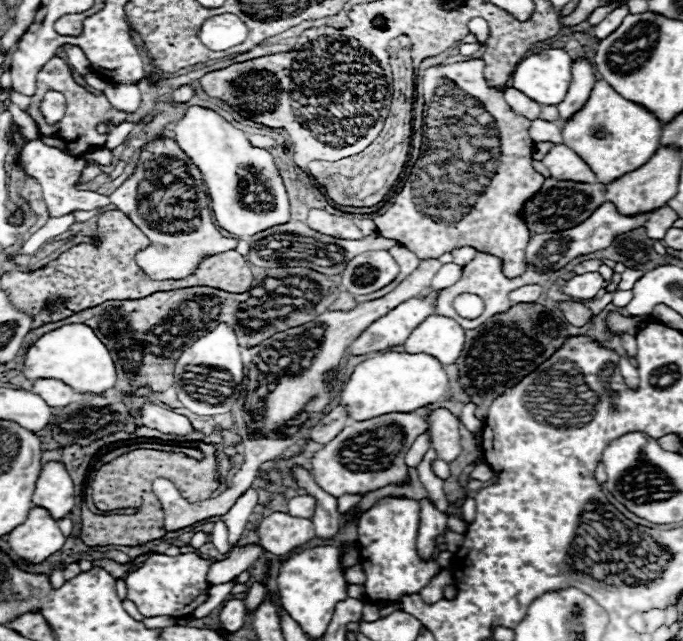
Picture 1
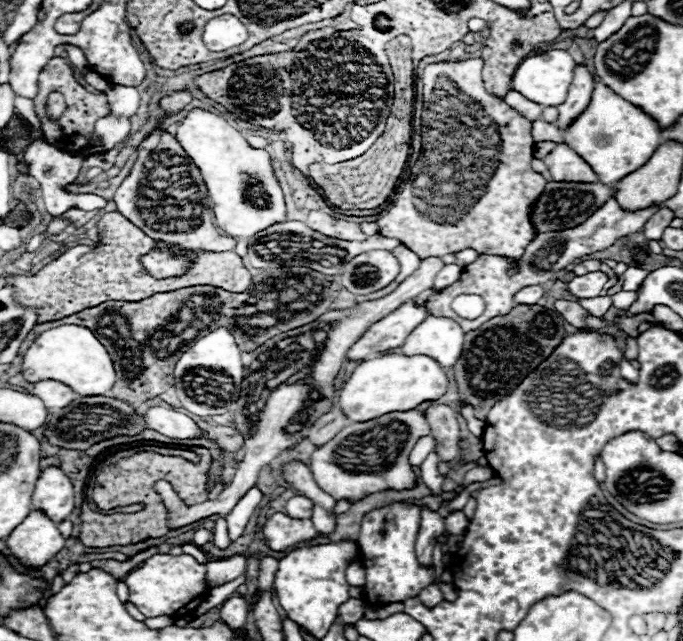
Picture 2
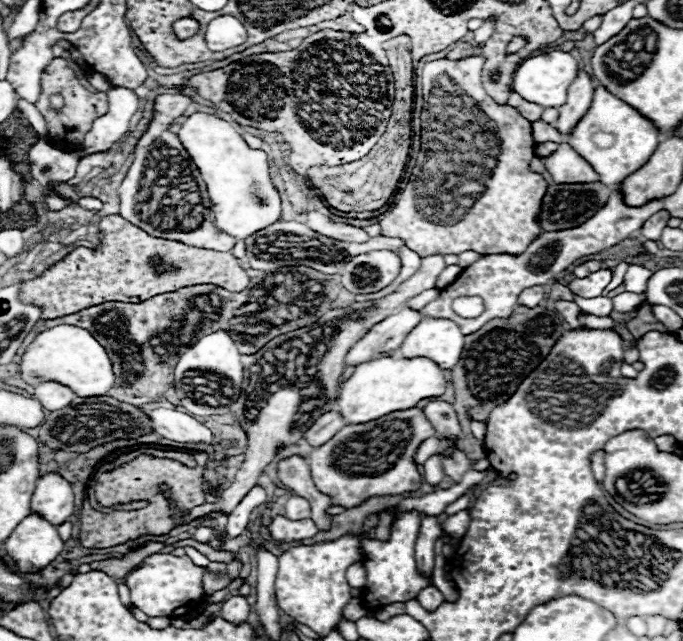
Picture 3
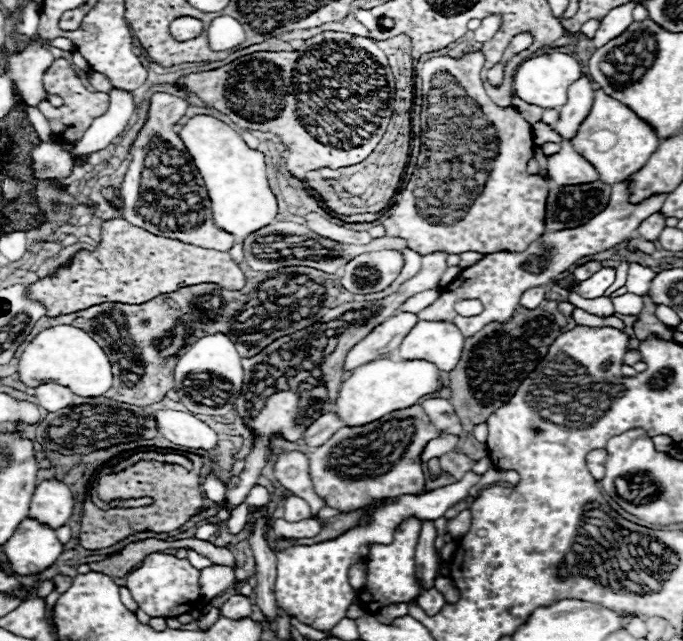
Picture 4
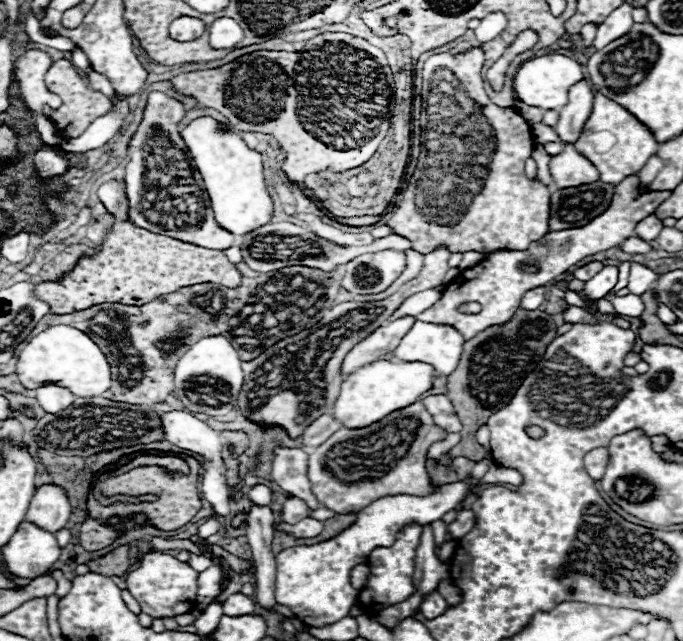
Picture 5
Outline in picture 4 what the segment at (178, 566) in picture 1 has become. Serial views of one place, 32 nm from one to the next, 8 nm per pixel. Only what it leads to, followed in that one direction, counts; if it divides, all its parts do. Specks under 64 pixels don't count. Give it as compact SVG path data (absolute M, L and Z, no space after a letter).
M150 554L142 560L142 566L132 570L126 578L126 586L132 592L134 602L148 616L174 618L192 610L200 598L200 570L194 568L188 558L176 558L172 554Z

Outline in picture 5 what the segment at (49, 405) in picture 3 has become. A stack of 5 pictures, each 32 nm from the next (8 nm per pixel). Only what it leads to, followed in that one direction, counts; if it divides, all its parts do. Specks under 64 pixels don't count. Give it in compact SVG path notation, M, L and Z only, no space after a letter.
M46 384L46 386L40 386L36 390L36 400L38 404L50 412L50 414L58 414L60 410L68 408L72 402L74 402L74 394L62 386L56 386L56 384Z

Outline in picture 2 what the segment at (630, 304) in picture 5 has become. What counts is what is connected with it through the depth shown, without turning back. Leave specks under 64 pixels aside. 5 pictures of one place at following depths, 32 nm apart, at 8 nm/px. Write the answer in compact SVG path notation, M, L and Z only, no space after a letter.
M618 292L612 296L612 304L618 308L618 310L626 310L634 300L636 300L636 294L634 292Z

